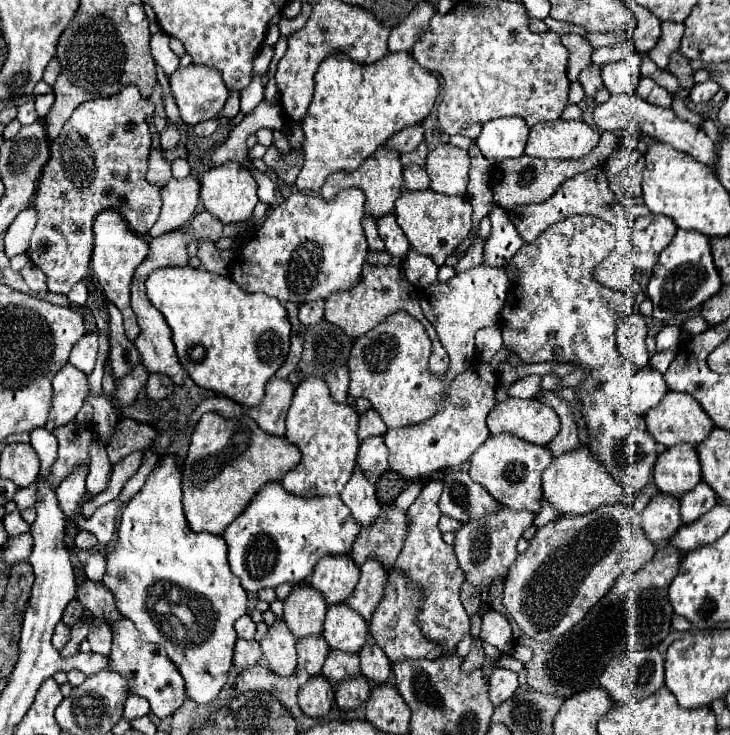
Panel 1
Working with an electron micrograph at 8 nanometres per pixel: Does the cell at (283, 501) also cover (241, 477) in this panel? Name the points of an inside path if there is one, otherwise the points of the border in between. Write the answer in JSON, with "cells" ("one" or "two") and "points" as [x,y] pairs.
{"cells":"two","points":[[225,531],[233,523],[233,520],[245,511],[247,504],[253,499],[253,496],[267,482],[277,481],[281,483]]}

